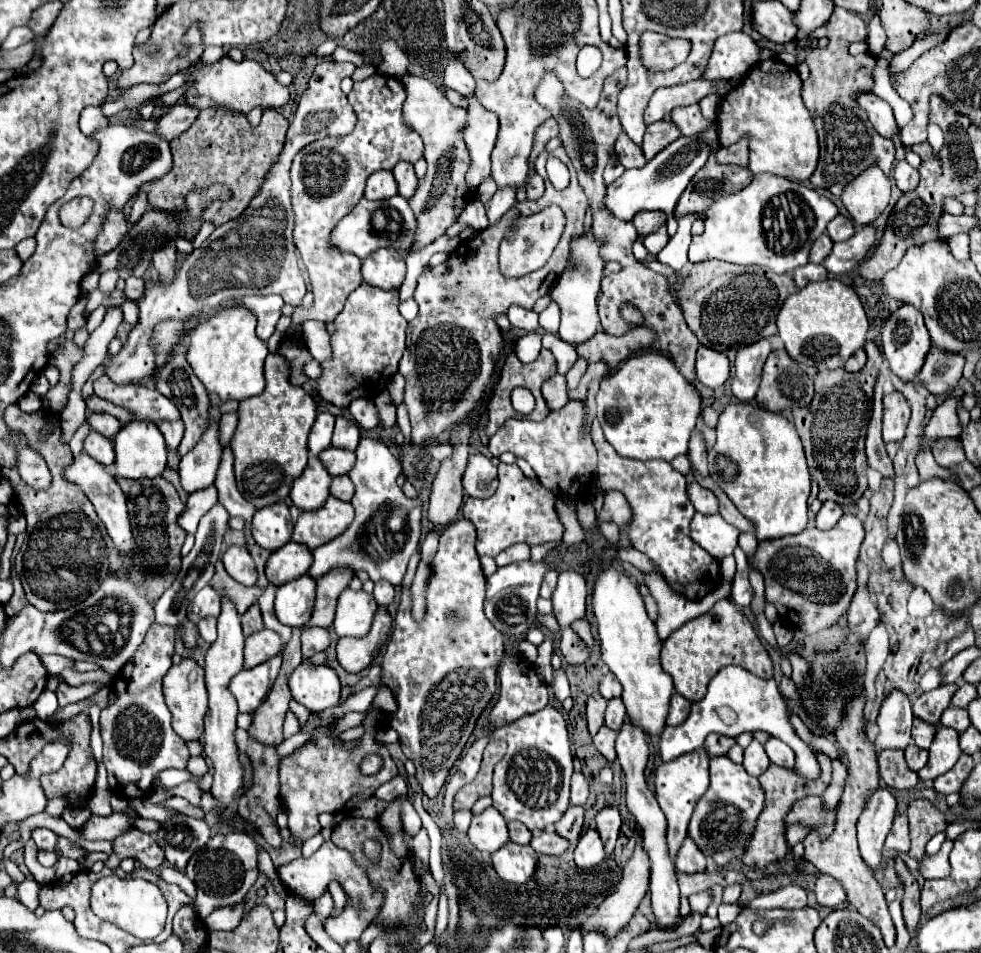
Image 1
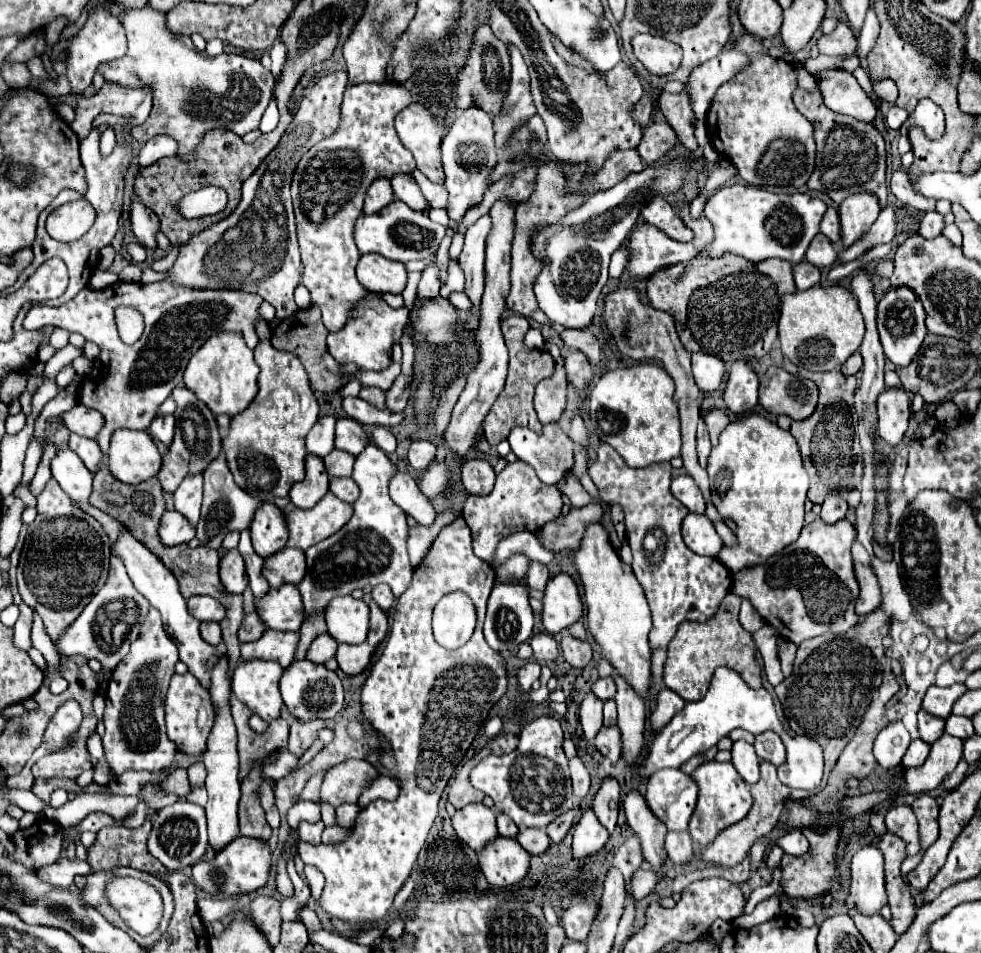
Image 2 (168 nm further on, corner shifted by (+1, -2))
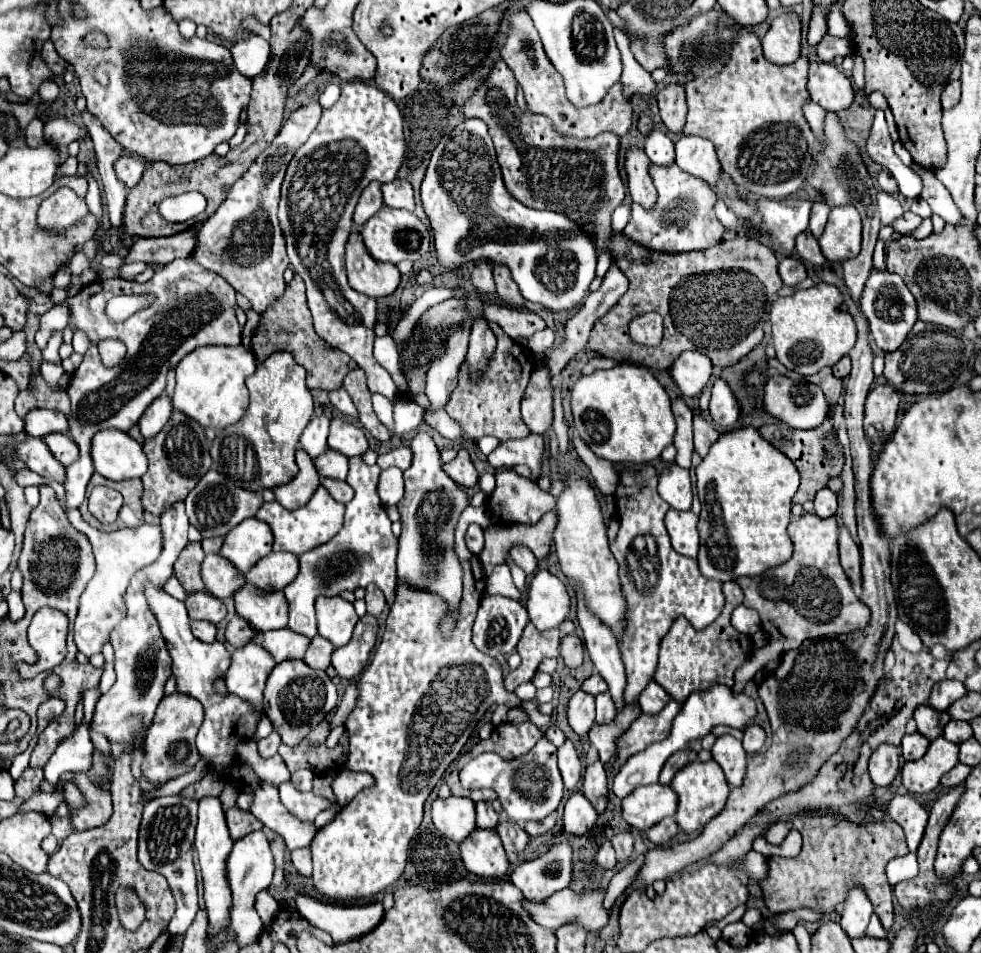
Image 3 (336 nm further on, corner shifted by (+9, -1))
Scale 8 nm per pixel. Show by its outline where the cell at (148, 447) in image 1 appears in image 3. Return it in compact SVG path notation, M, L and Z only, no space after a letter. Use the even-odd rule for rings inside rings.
M118 429L98 431L92 439L90 455L96 473L112 481L142 477L148 469L142 445Z

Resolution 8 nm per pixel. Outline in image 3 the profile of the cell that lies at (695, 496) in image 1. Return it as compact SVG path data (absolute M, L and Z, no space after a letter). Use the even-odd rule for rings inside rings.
M672 463L658 477L658 495L676 511L686 511L692 505L692 485L688 469Z

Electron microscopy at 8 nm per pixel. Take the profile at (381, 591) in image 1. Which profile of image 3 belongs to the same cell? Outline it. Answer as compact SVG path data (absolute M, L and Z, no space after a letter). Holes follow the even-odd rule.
M368 585L368 587L366 587L366 597L364 597L364 601L366 601L368 613L374 615L374 617L380 617L380 613L382 613L384 607L386 607L386 599L384 599L382 591L380 591L378 587L374 587L374 585Z

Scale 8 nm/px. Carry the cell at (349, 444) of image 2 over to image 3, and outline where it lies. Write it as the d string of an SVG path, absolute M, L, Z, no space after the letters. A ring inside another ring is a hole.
M339 417L333 418L330 423L327 445L346 457L358 457L368 449L364 431Z

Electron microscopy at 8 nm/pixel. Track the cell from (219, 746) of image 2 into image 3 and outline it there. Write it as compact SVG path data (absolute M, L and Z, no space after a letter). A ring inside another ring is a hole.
M204 797L200 799L200 809L198 809L198 827L196 827L196 851L200 859L200 873L204 879L204 901L206 901L206 913L208 913L208 937L220 935L226 929L226 923L230 921L230 903L232 903L232 891L230 883L226 879L226 859L232 851L234 841L228 835L226 827L226 817L220 805L218 797Z

